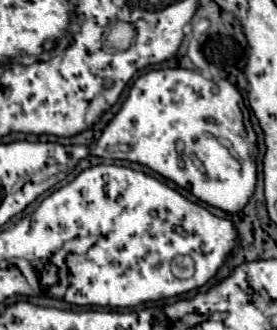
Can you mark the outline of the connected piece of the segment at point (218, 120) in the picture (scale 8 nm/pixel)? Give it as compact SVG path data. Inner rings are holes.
M165 68L139 75L137 81L131 85L129 95L123 101L121 109L103 129L93 153L101 155L101 157L137 161L137 163L157 171L165 179L175 181L179 187L185 187L197 199L221 209L225 213L241 211L255 191L257 137L255 137L255 131L251 129L250 110L245 106L236 87L233 87L227 79L209 80L203 77L197 69ZM119 143L129 145L129 153L105 153L107 147L113 147Z

